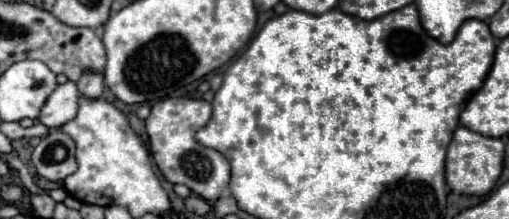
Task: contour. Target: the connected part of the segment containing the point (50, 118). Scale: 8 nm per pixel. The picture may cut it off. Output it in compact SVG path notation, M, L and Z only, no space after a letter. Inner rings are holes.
M67 80L65 84L59 84L41 110L41 124L47 128L61 128L65 122L75 118L79 96L76 83Z

